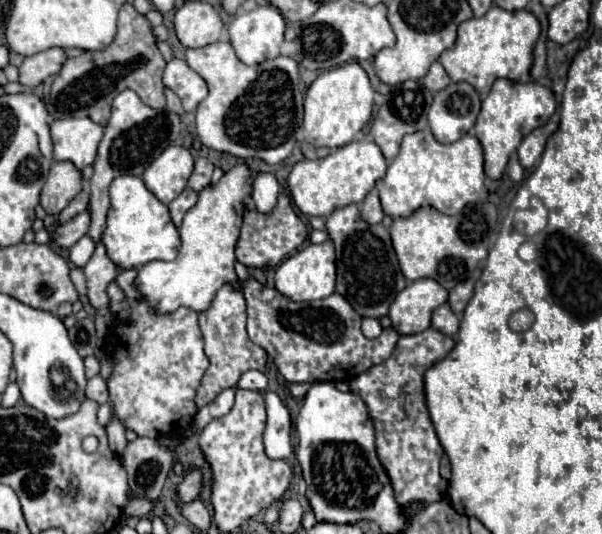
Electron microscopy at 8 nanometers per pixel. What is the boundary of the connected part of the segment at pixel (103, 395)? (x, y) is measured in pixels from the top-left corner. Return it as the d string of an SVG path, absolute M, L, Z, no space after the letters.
M93 376L87 384L87 390L85 390L87 398L99 402L99 404L105 404L109 402L109 390L107 390L107 382L103 376Z

